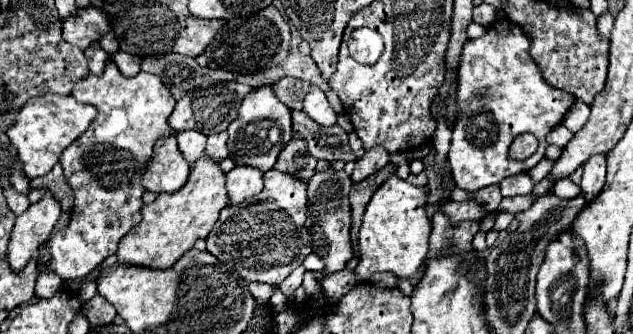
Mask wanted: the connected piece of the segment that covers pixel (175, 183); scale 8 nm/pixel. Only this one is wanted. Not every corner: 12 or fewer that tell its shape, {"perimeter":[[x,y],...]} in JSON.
{"perimeter":[[175,135],[157,141],[141,177],[145,191],[173,193],[189,163]]}

